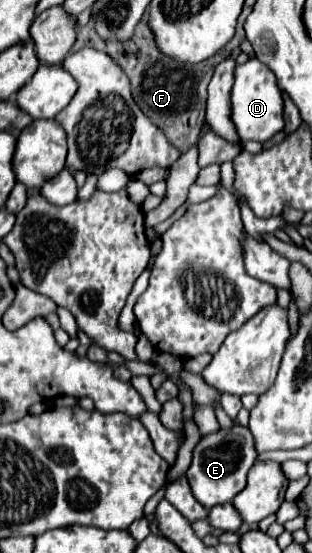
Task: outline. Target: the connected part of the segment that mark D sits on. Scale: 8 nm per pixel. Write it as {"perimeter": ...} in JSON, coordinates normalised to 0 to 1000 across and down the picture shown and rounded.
{"perimeter":[[[798,107],[779,118],[753,121],[753,154],[740,165],[740,186],[747,186],[747,222],[760,230],[760,241],[772,255],[862,255],[881,241],[894,241],[913,230],[907,219],[907,175],[888,157],[888,143],[869,132],[856,118],[843,118],[830,107]]]}

